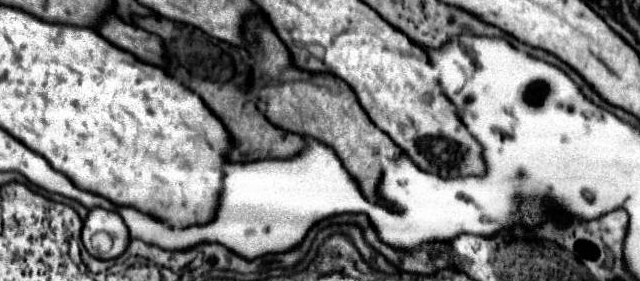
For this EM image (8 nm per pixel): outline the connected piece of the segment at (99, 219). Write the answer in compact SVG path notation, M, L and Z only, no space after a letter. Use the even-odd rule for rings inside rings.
M99 207L91 209L85 223L83 223L83 245L97 259L115 259L115 257L119 257L129 245L129 233L127 233L127 227L123 225L123 219L115 213L109 213L109 211L99 209ZM99 231L109 233L111 239L113 239L113 247L111 247L109 253L99 253L91 245L91 237Z

